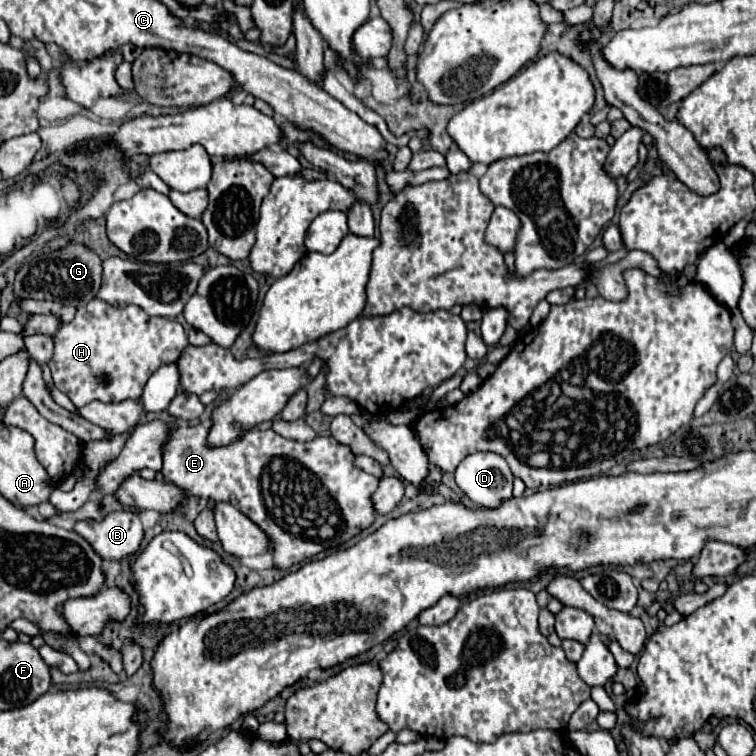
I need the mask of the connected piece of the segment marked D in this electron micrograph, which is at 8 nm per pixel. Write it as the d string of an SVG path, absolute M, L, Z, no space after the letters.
M477 452L467 456L459 468L455 470L455 482L461 488L461 492L477 506L477 508L499 508L505 500L513 498L513 474L499 454L493 452Z

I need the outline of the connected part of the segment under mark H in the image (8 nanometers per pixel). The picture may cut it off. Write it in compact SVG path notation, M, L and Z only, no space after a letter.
M99 298L81 306L75 320L57 330L53 342L55 352L53 360L49 360L53 384L65 392L77 408L91 400L139 400L147 378L163 362L175 362L187 346L185 330L179 322L149 316L139 310L139 306L107 306L107 302Z

